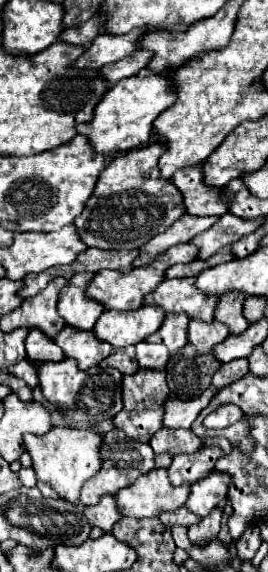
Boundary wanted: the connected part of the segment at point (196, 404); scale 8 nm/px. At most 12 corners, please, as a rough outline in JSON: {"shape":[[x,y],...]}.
{"shape":[[208,388],[192,400],[168,398],[162,426],[190,428],[216,390]]}

